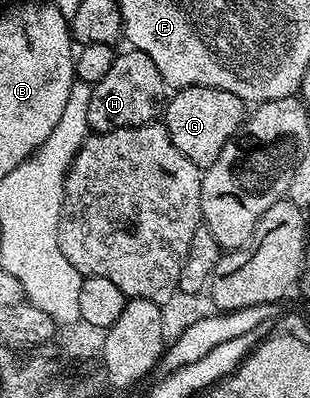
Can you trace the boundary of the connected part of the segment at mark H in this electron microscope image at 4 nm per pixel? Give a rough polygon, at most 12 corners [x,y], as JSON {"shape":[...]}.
{"shape":[[126,49],[91,86],[97,133],[152,123],[168,85],[152,57]]}

